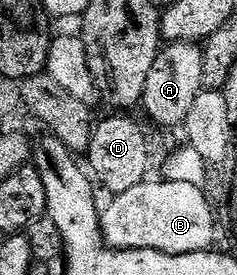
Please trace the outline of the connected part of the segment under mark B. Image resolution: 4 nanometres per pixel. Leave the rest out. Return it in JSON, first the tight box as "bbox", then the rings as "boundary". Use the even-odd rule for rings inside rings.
{"bbox":[100,181,213,255],"boundary":[[[146,181],[112,196],[100,212],[101,236],[118,251],[151,249],[168,255],[208,251],[213,243],[213,207],[202,188],[183,181]]]}

